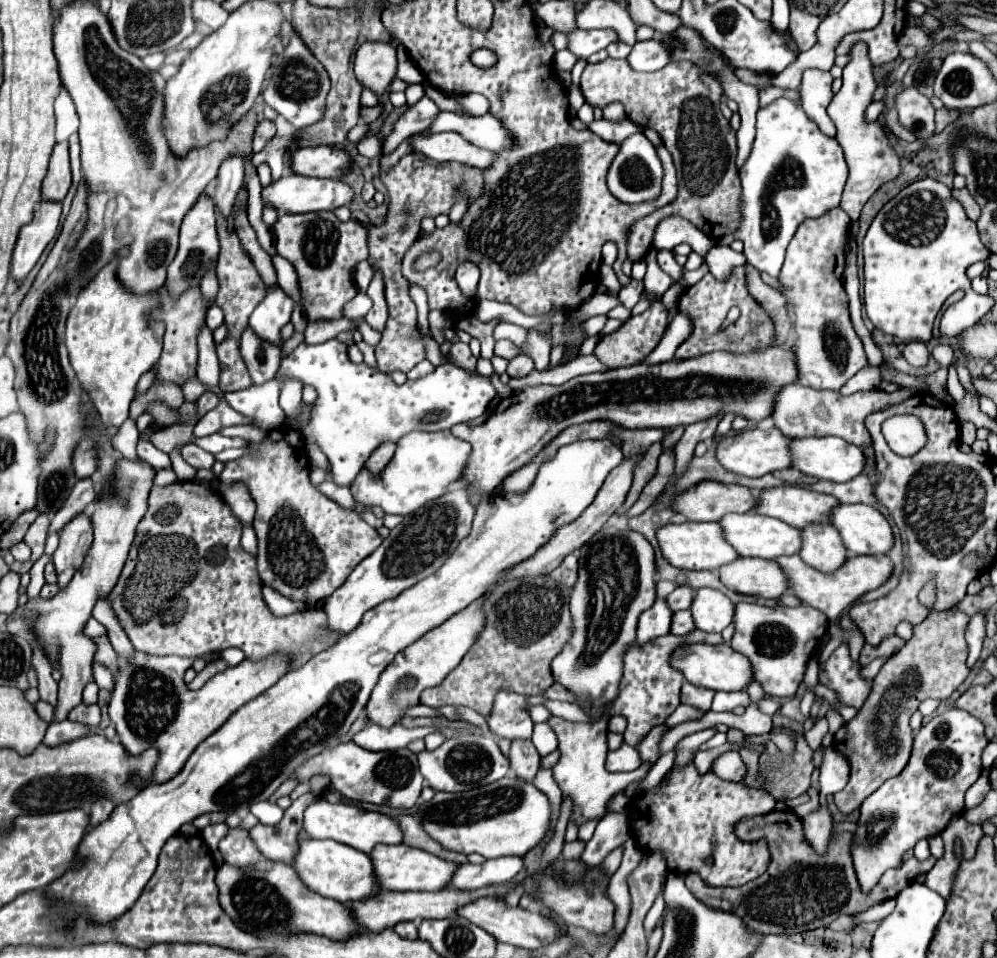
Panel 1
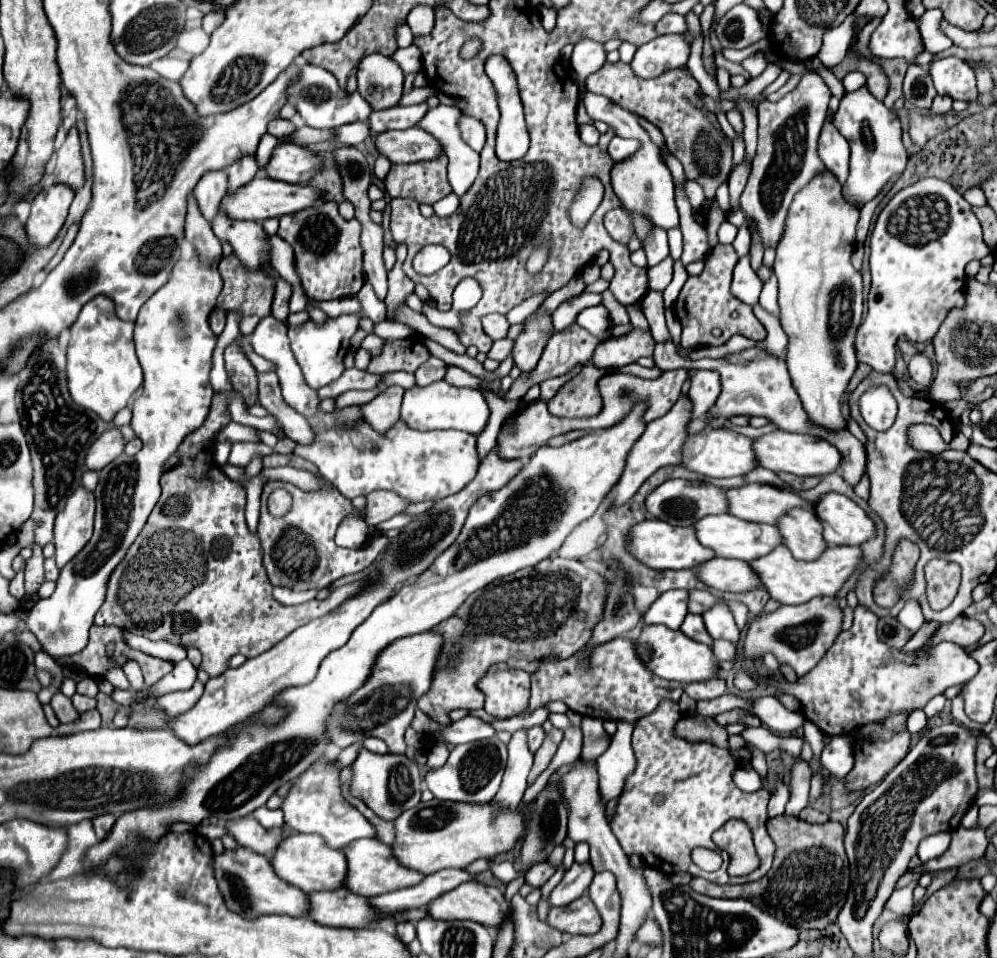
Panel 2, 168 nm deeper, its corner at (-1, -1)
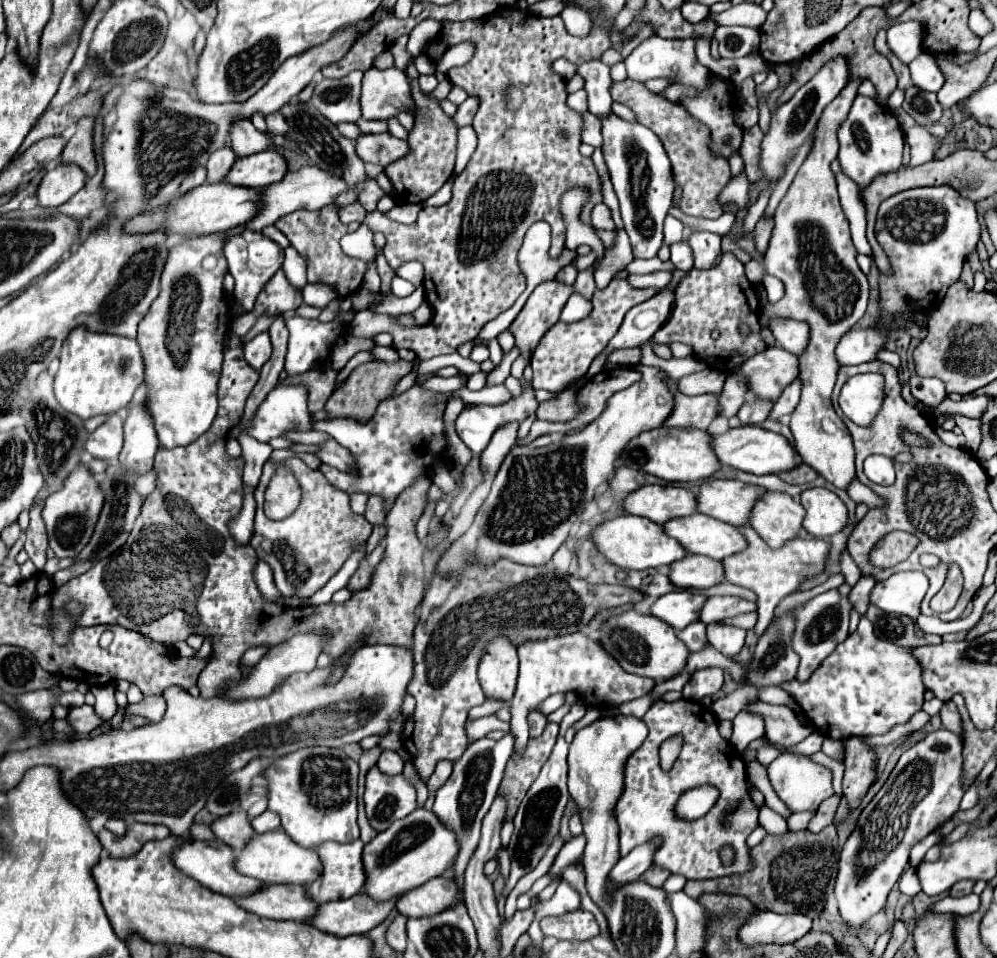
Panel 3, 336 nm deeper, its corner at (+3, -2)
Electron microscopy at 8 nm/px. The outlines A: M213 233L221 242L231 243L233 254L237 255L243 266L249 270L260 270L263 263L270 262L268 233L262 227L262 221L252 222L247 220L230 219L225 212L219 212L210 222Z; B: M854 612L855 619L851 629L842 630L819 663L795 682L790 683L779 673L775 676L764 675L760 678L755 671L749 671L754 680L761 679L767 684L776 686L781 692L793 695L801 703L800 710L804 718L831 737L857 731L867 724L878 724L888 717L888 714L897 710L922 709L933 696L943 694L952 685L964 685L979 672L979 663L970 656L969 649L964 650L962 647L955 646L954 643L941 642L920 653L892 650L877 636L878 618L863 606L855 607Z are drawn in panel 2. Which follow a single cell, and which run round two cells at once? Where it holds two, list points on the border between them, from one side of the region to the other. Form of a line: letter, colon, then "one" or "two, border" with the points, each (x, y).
A: one
B: one

